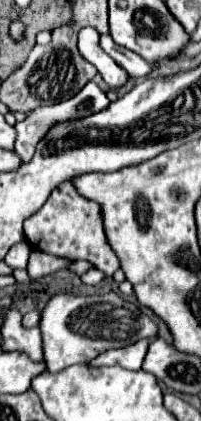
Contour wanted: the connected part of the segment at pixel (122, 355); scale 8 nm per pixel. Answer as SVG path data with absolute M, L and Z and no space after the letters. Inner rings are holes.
M142 339L138 343L132 343L130 347L120 347L120 349L114 349L114 351L104 351L96 359L92 359L88 365L92 365L92 367L120 365L124 369L140 369L150 341L152 339Z

